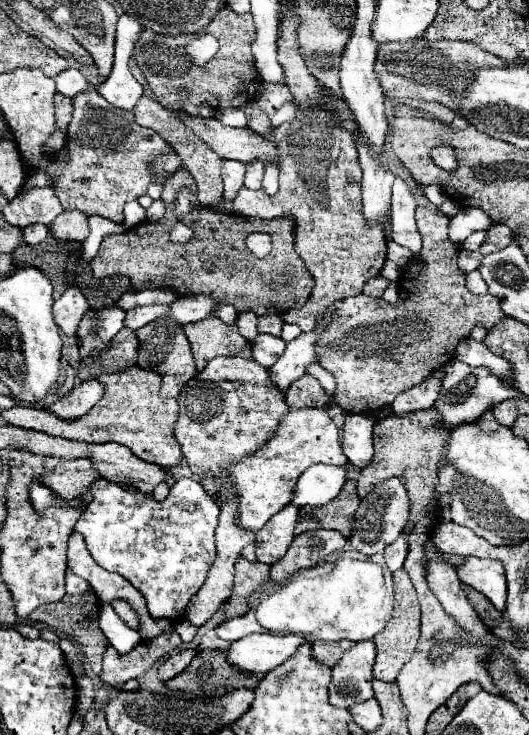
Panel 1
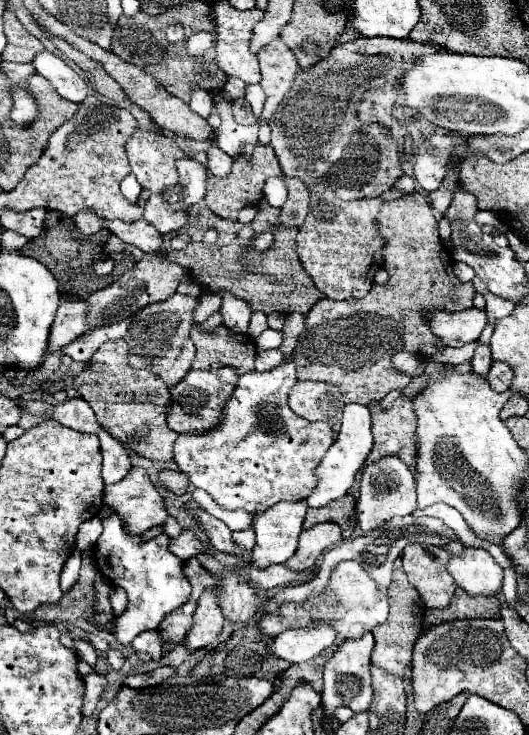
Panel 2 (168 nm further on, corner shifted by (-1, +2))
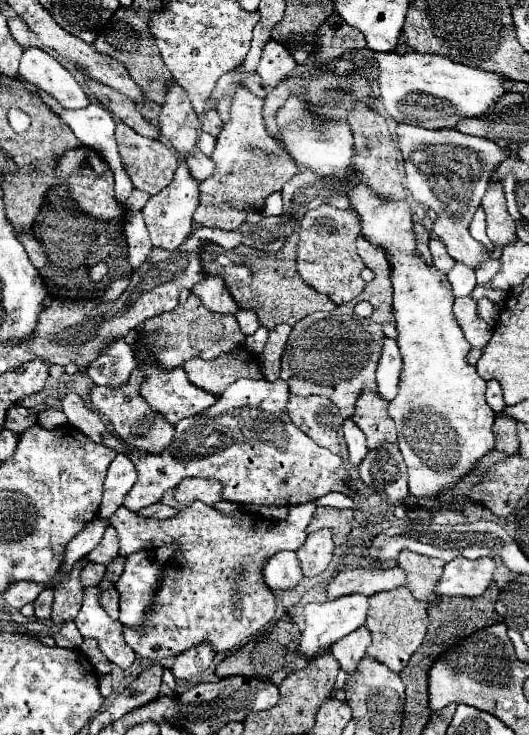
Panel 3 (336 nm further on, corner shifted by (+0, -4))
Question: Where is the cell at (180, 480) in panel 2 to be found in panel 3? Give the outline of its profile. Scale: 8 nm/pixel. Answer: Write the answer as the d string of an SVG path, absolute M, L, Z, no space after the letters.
M187 478L187 480L181 480L173 494L175 494L175 500L179 504L191 504L195 500L201 500L205 504L215 504L219 500L219 488L221 484L215 482L215 480L201 480L201 478Z

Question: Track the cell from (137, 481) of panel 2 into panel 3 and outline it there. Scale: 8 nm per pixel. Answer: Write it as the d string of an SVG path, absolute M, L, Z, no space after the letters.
M193 502L183 508L183 516L167 520L145 518L119 506L111 516L111 526L119 534L119 556L159 548L163 544L181 546L181 552L173 558L176 568L164 567L163 582L145 630L123 628L125 642L139 656L149 660L177 656L203 640L209 640L215 652L239 650L249 636L273 620L277 610L275 596L259 574L263 560L279 550L299 550L307 538L305 528L313 512L313 502L289 506L289 514L283 522L269 524L267 518L251 512L245 514L241 522L235 522L231 516L223 516L203 502Z

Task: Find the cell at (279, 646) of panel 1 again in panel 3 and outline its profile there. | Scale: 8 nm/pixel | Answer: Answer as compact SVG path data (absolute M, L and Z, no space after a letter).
M349 594L349 596L341 596L337 600L323 602L323 604L307 604L305 606L307 628L301 632L301 638L299 638L299 654L307 660L317 658L321 650L331 648L331 644L335 644L343 636L351 634L353 630L361 628L365 624L367 608L369 608L367 596L363 596L363 594Z

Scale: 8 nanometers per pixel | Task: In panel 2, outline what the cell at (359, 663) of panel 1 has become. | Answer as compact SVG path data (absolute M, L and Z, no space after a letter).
M366 632L358 640L344 640L338 650L332 654L328 664L324 666L324 692L322 702L326 712L334 712L338 706L346 704L354 714L368 710L372 700L372 686L370 686L370 654L374 650L374 636Z

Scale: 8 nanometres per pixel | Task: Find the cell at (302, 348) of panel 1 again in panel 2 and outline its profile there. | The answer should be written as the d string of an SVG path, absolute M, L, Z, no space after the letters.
M284 362L268 372L246 372L238 378L236 390L224 404L220 424L204 434L180 434L174 442L174 462L190 476L196 488L206 490L216 504L228 510L246 510L252 516L262 514L282 500L306 500L318 484L314 468L334 444L334 432L326 422L310 424L288 408L288 392L298 382L296 366Z

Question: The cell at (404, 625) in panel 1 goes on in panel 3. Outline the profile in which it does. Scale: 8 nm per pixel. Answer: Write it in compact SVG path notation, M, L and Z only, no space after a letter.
M405 586L391 592L377 592L369 596L369 612L365 626L373 636L367 648L367 656L371 656L373 660L381 660L381 664L391 668L393 672L401 672L413 652L421 646L427 632L427 604L415 600Z

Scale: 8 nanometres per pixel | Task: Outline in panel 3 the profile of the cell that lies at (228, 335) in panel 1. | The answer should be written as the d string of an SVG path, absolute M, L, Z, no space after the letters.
M236 347L217 360L203 360L195 356L187 360L183 368L193 384L211 394L221 394L239 378L263 378L257 356L244 347Z

